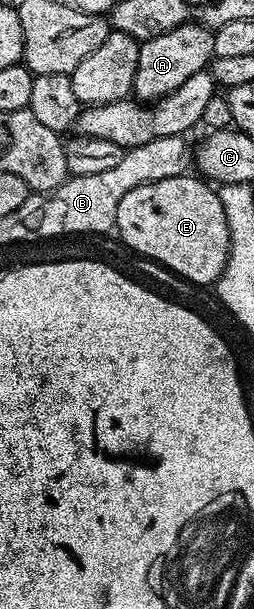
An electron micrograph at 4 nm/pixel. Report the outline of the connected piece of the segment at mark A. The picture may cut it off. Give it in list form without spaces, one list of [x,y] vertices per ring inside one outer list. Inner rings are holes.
[[[185,22],[166,34],[146,38],[139,48],[139,68],[135,68],[133,94],[142,103],[152,104],[175,92],[175,88],[179,88],[183,80],[191,80],[195,72],[206,69],[214,57],[213,30],[200,22]]]

